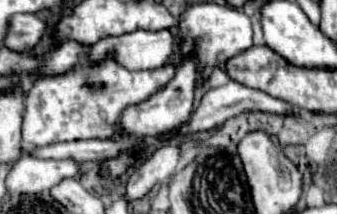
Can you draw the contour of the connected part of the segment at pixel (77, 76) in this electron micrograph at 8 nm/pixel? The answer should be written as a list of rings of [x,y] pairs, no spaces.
[[[114,61],[98,67],[80,65],[58,77],[40,77],[26,95],[22,139],[40,147],[74,139],[120,139],[114,125],[126,105],[140,103],[162,89],[178,71],[180,61],[154,71],[128,71]]]

